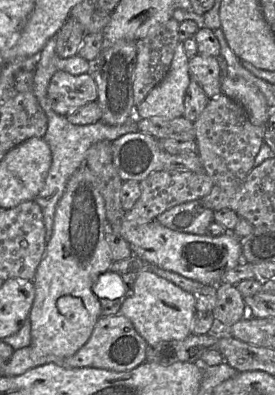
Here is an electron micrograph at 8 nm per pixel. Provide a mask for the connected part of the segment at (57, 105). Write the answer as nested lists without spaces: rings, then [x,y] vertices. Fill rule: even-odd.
[[[57,71],[49,82],[47,97],[52,110],[66,116],[97,100],[97,84],[91,73],[72,75]]]

